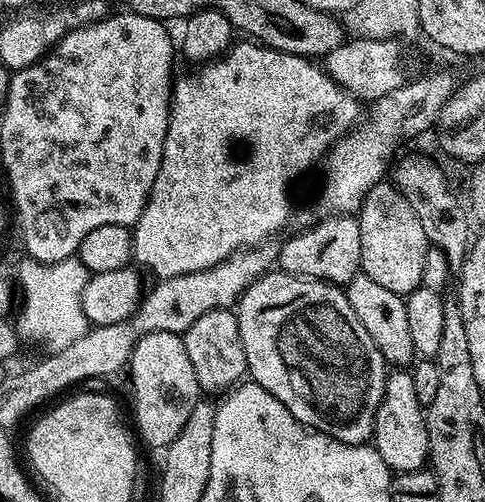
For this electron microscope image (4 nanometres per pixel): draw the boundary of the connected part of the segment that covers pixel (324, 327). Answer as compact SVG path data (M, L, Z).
M268 271L259 277L252 285L243 292L237 302L237 316L241 327L241 343L245 343L245 359L250 380L256 381L269 395L281 399L285 407L302 425L315 429L318 433L329 435L341 443L350 445L365 445L372 440L375 431L375 416L377 407L385 395L385 383L387 382L388 366L385 364L381 351L369 339L365 327L361 327L361 319L353 315L353 307L349 307L349 299L346 292L340 286L331 285L328 281L314 281L311 277L298 277L292 273L282 271Z

